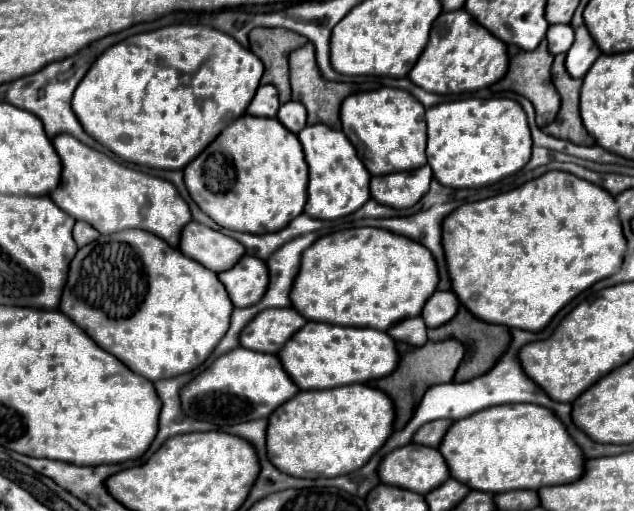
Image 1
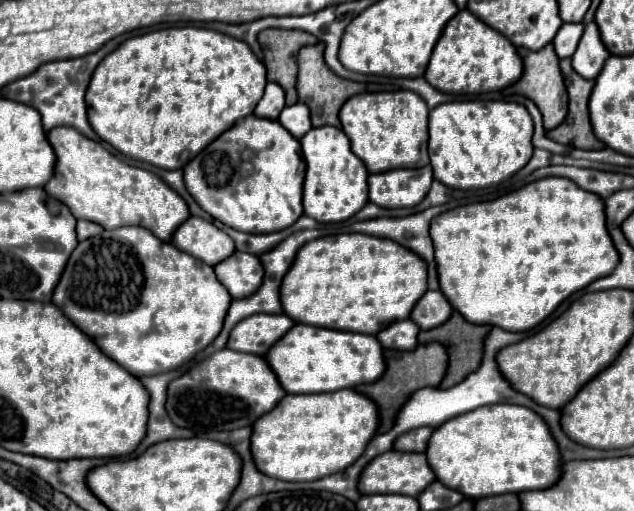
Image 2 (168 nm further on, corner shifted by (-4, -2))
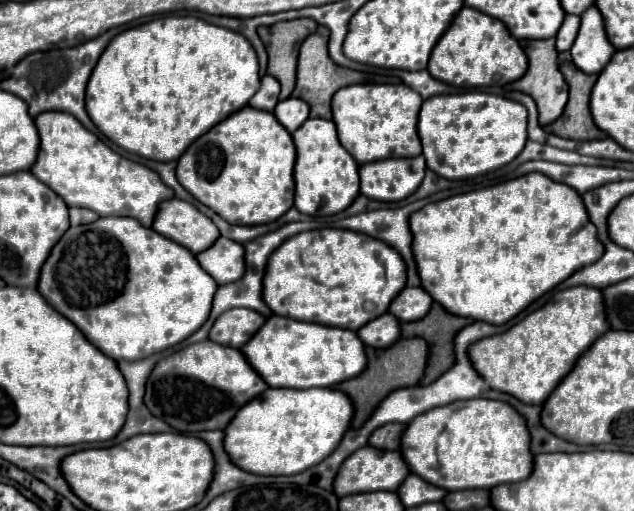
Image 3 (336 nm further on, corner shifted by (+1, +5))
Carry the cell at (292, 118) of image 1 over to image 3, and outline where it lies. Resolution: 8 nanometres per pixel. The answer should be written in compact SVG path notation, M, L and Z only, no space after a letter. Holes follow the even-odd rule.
M286 98L286 100L278 102L278 106L274 108L274 116L280 120L280 124L288 132L294 132L308 118L308 104L300 98Z

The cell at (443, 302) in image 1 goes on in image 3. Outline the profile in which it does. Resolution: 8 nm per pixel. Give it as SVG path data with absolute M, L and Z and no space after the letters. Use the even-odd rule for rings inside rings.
M404 288L396 300L390 304L390 314L394 314L400 322L412 322L412 320L422 320L432 306L430 294L418 288Z

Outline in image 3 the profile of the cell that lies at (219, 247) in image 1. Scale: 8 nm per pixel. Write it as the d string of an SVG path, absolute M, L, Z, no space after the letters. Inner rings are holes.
M178 198L162 202L152 228L158 234L186 246L192 254L208 250L220 238L220 230L208 216Z

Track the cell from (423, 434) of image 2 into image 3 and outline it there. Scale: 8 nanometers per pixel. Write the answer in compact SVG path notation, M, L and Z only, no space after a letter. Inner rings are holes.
M386 424L384 428L378 428L370 436L370 444L382 450L400 450L400 440L404 430L406 430L406 424Z

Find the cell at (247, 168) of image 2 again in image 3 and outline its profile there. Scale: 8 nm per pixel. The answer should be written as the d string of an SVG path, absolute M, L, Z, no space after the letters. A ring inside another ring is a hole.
M244 106L188 146L188 150L178 160L176 178L198 202L212 208L230 224L252 226L278 220L294 206L294 162L296 148L292 136L276 120L276 116L266 110L254 110L252 106Z

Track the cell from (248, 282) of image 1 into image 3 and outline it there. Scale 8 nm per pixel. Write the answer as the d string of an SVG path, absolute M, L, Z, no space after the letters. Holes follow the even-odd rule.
M220 236L210 250L200 252L196 258L218 284L236 282L244 270L244 246L224 236Z

